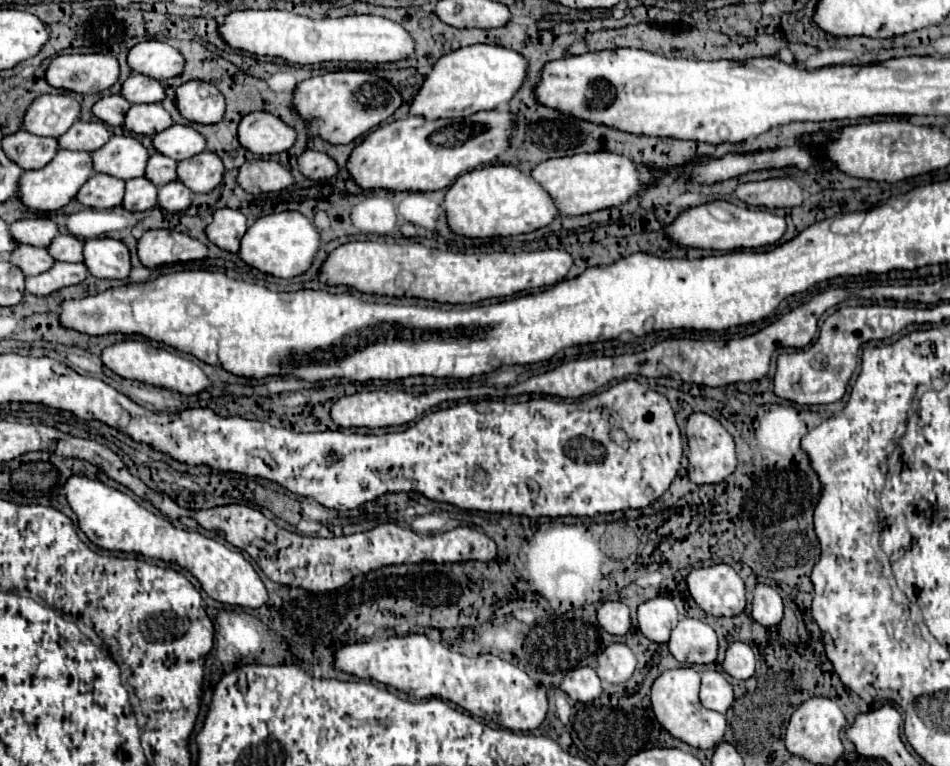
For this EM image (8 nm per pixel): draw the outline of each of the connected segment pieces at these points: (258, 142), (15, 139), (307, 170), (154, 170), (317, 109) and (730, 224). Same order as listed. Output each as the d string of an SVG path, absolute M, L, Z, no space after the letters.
M254 112L242 118L238 140L252 154L268 156L290 150L296 144L296 130L270 112Z
M18 130L2 140L2 148L8 158L12 158L24 170L38 170L56 156L58 140L48 136L34 136L26 130Z
M306 150L298 158L298 168L306 178L314 178L314 180L332 178L338 174L336 160L324 152L314 152L314 150Z
M152 154L150 160L148 160L148 166L146 166L146 178L150 182L154 182L156 186L164 186L172 180L178 178L176 174L176 166L178 162L172 160L172 158L166 158L164 154Z
M348 70L328 72L300 82L294 90L294 108L308 122L318 126L324 140L332 144L350 144L364 136L402 106L402 96L396 86L372 72Z
M724 200L708 202L690 210L684 210L668 228L666 228L680 246L692 248L710 248L710 250L740 250L740 248L762 248L776 244L786 232L786 220L768 210L750 210L740 208Z

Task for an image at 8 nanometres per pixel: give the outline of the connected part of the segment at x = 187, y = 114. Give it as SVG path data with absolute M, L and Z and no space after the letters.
M186 82L176 90L176 104L184 118L198 124L216 124L224 118L226 100L222 92L208 82Z

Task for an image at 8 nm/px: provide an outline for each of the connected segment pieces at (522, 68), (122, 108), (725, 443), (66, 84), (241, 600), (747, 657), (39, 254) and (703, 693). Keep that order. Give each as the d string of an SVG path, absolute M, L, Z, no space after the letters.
M474 44L466 48L458 48L442 56L432 72L426 76L414 104L410 106L410 114L420 114L428 120L436 118L456 118L470 116L480 110L494 110L506 106L510 98L518 92L528 78L530 60L516 50L494 46L494 44Z
M106 96L102 100L98 100L92 108L94 116L100 118L104 124L110 124L110 126L122 126L124 122L124 116L126 116L126 110L130 110L130 102L122 96Z
M700 412L692 414L686 422L686 438L688 438L688 478L694 484L718 484L734 472L736 468L734 440L718 420Z
M64 54L56 56L46 72L54 88L96 94L114 86L120 78L118 58L112 54Z
M74 476L64 486L68 504L78 516L80 530L88 536L92 544L112 552L134 552L146 558L174 562L180 568L186 568L202 586L202 590L224 604L260 608L268 600L268 592L252 568L252 564L238 550L230 550L224 544L202 536L196 530L180 530L170 524L168 518L158 516L142 508L128 494L106 486L100 480L86 476Z
M732 642L726 650L722 670L726 674L730 674L732 678L746 680L746 678L754 676L754 664L756 664L756 660L754 660L752 648L744 642Z
M20 244L12 254L10 262L16 264L26 276L38 276L54 264L54 258L50 258L50 252L46 248L30 246L30 244Z
M704 670L702 672L702 684L700 684L700 702L702 706L716 710L720 714L726 714L734 700L732 686L724 678L724 674L716 670Z

